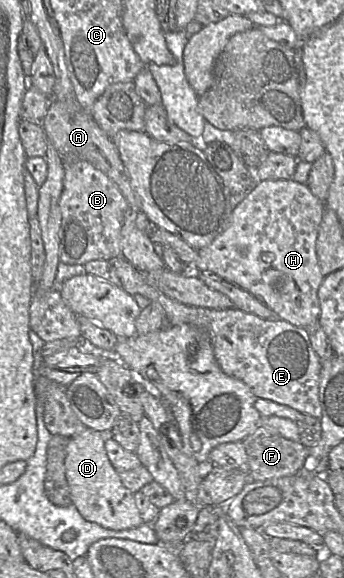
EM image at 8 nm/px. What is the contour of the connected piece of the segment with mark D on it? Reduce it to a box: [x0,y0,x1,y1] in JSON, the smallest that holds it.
[65,427,143,528]

